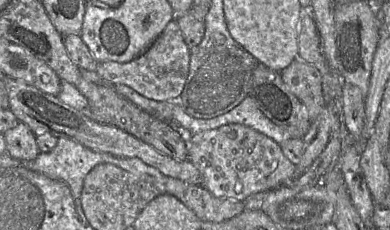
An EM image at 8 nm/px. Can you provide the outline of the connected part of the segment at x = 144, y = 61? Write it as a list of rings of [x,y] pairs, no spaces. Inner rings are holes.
[[[174,19],[139,57],[124,63],[114,61],[99,63],[96,72],[101,78],[115,84],[127,85],[147,98],[166,101],[179,99],[187,81],[189,65],[190,48]]]

